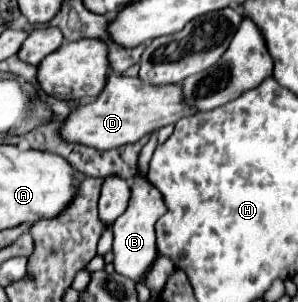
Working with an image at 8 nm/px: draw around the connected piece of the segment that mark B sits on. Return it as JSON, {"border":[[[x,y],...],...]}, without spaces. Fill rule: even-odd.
{"border":[[[136,176],[132,180],[132,198],[130,204],[126,208],[126,212],[114,222],[112,230],[114,230],[114,268],[118,274],[140,282],[146,274],[146,270],[150,268],[150,264],[154,262],[154,258],[158,256],[158,246],[156,246],[156,232],[154,232],[154,224],[158,220],[158,216],[162,216],[162,212],[166,212],[162,194],[152,188],[152,184],[148,184],[148,180]]]}

